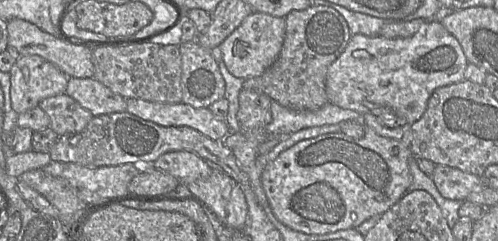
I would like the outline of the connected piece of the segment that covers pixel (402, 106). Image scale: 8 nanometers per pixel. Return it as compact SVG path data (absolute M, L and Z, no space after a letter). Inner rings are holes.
M431 19L423 23L414 35L406 38L352 35L345 50L328 67L325 90L328 102L333 105L360 114L391 108L406 124L411 125L421 118L431 94L437 88L465 79L467 65L468 60L458 40L445 29L441 21Z

